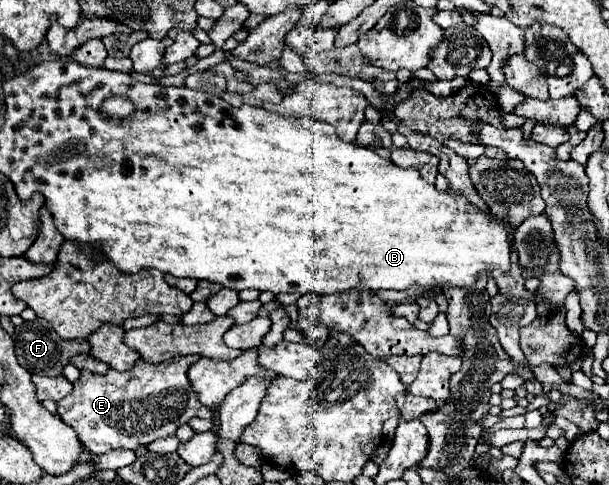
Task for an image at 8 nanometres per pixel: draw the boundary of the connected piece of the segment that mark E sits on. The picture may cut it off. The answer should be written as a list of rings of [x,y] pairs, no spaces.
[[[178,356],[176,360],[172,358],[154,366],[138,360],[126,372],[108,370],[104,376],[82,372],[80,380],[74,382],[72,394],[56,402],[58,416],[76,430],[84,450],[92,456],[106,454],[114,448],[136,450],[156,438],[174,436],[176,428],[190,418],[214,418],[214,410],[200,404],[186,378],[190,364],[198,358],[200,356]]]

